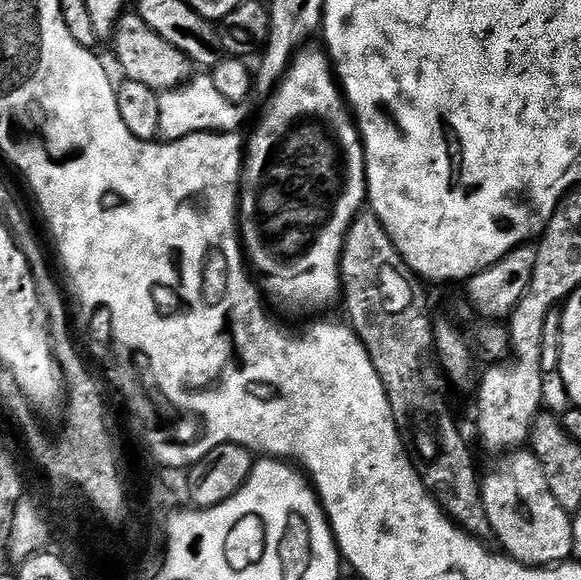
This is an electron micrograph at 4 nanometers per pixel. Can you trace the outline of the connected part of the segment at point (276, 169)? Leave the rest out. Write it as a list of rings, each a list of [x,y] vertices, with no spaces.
[[[310,50],[299,51],[286,75],[273,89],[274,97],[254,137],[248,140],[240,193],[240,235],[249,265],[271,301],[279,300],[284,307],[298,312],[318,311],[320,314],[337,300],[339,303],[344,292],[342,251],[346,235],[368,200],[366,147],[362,144],[356,117],[336,79],[330,56],[325,51],[306,51]]]

